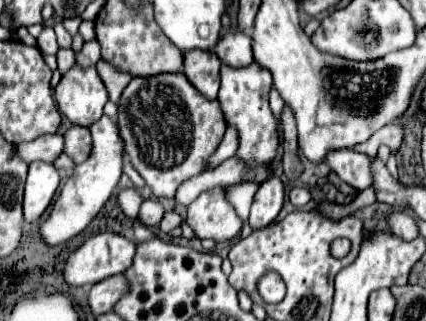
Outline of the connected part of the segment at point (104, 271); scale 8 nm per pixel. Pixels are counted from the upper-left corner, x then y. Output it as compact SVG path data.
M105 232L105 234L97 234L91 236L85 244L81 244L65 262L63 266L63 280L69 286L85 286L85 284L95 284L101 282L109 276L115 274L123 274L127 270L127 266L131 266L131 260L135 256L135 242L113 234L113 232Z

